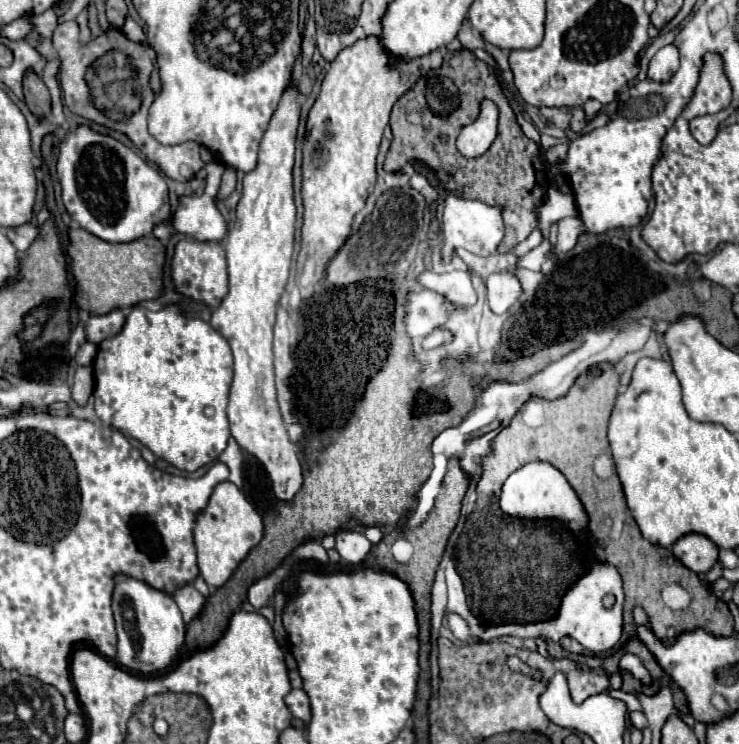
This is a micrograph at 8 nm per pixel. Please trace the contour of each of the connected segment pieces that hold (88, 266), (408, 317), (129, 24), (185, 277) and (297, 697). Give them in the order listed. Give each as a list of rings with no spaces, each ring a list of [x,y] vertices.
[[[72,226],[68,236],[68,256],[72,260],[72,274],[76,278],[78,308],[90,314],[108,314],[112,310],[136,306],[144,300],[154,300],[160,296],[166,252],[154,236],[144,236],[128,244],[110,244],[78,226]]]
[[[424,288],[412,290],[406,294],[404,302],[404,330],[410,338],[422,338],[436,326],[444,324],[456,308],[460,306],[452,304],[438,292]]]
[[[132,18],[126,20],[126,24],[124,24],[124,28],[122,28],[122,34],[124,34],[128,40],[132,40],[132,42],[140,42],[140,44],[146,40],[142,28],[140,28]]]
[[[180,240],[176,244],[176,250],[172,256],[170,278],[172,278],[176,292],[180,292],[212,310],[218,308],[220,300],[228,294],[228,270],[226,270],[224,248],[218,242]]]
[[[290,690],[288,696],[284,698],[284,702],[286,702],[286,706],[288,706],[288,710],[292,712],[294,718],[300,718],[304,724],[310,722],[310,718],[312,718],[310,700],[308,700],[304,690]]]

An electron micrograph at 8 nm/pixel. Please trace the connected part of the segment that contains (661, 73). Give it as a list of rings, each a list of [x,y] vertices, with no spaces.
[[[672,44],[664,46],[650,60],[648,78],[654,80],[654,82],[668,82],[674,76],[674,72],[676,72],[678,66],[680,66],[680,62],[678,62],[678,50]]]

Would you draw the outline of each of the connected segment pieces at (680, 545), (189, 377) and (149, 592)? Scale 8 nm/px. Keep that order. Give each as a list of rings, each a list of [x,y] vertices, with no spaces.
[[[686,534],[674,546],[672,554],[692,572],[706,574],[718,560],[718,548],[702,534]]]
[[[136,306],[120,334],[104,340],[94,358],[96,416],[130,434],[168,464],[196,472],[218,460],[230,438],[226,418],[232,382],[228,342],[204,320],[186,318],[176,306],[158,312]]]
[[[116,574],[112,592],[112,612],[118,636],[116,660],[120,666],[140,674],[152,674],[164,670],[174,662],[178,650],[184,644],[184,620],[180,610],[176,608],[176,602],[168,594],[132,576]]]

